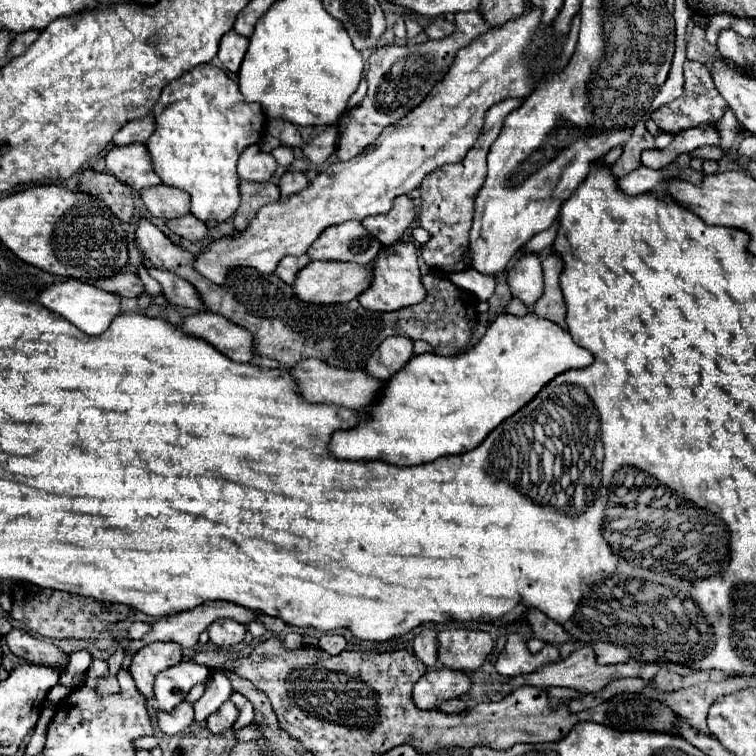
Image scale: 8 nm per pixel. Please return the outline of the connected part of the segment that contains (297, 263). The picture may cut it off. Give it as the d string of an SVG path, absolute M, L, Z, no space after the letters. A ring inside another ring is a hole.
M288 255L288 257L284 257L284 259L278 263L278 267L276 267L276 275L278 275L282 281L286 281L288 285L292 285L296 273L298 273L302 267L306 267L308 263L310 263L308 255L302 255L302 257Z

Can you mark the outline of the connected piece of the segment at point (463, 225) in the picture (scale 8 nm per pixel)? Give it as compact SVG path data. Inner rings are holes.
M504 99L498 105L492 105L486 113L482 133L478 135L476 145L466 153L466 159L456 165L444 165L422 181L418 189L420 191L418 225L430 233L430 241L424 243L420 251L430 269L436 269L442 273L456 273L456 271L464 271L470 267L468 231L472 225L474 197L486 179L486 155L504 125L504 117L512 109L518 109L520 105L522 105L522 99Z

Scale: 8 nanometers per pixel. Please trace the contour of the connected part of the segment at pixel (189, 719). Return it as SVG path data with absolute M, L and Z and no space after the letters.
M182 701L178 709L174 709L172 713L162 713L162 711L158 713L158 727L166 735L182 733L192 723L194 723L194 703L188 703L188 701Z

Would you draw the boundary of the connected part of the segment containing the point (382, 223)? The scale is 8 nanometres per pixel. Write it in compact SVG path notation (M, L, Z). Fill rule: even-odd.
M402 195L402 197L394 199L394 207L390 209L390 213L364 217L362 225L370 233L374 233L374 237L378 237L378 241L382 245L392 245L404 235L404 231L410 227L410 223L416 219L416 215L418 215L418 211L416 211L416 205L412 203L412 199Z

